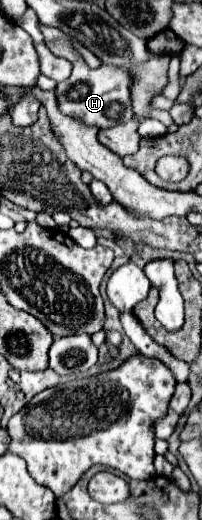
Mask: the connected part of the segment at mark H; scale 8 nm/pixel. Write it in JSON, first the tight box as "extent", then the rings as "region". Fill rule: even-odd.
{"extent":[48,42,132,130],"region":[[[50,42],[48,48],[52,54],[68,58],[72,62],[72,76],[66,82],[60,82],[56,86],[56,98],[62,114],[68,114],[76,120],[80,120],[86,126],[96,126],[100,130],[112,128],[120,122],[128,122],[132,118],[132,104],[130,104],[130,84],[132,78],[124,68],[102,64],[100,68],[88,68],[80,54],[72,48],[70,42]]]}

